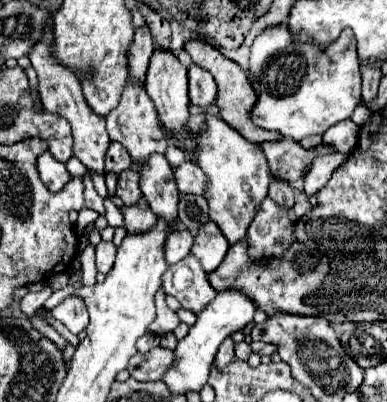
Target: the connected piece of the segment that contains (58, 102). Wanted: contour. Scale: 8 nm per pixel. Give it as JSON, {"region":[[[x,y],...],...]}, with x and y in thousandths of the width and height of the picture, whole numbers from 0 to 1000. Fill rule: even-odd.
{"region":[[[132,50],[116,60],[111,100],[101,100],[101,109],[90,109],[90,119],[80,119],[70,144],[80,149],[80,164],[90,169],[96,194],[101,194],[96,224],[101,224],[111,269],[173,294],[189,318],[194,388],[245,433],[271,433],[271,378],[287,358],[276,323],[271,323],[271,294],[245,289],[245,279],[235,279],[235,269],[225,269],[225,259],[214,249],[214,224],[204,219],[204,199],[199,199],[194,179],[183,179],[183,169],[163,169],[163,159],[142,159],[142,149],[132,149]]]}

